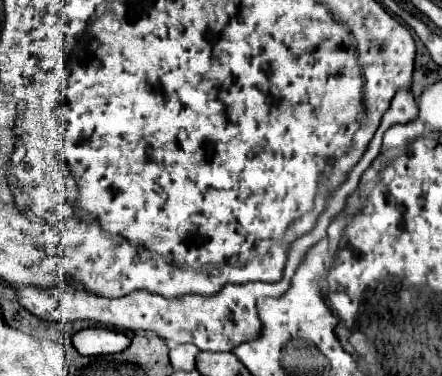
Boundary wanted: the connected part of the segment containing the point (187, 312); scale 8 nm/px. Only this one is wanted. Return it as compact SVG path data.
M400 91L396 93L396 97L392 99L392 105L388 107L388 111L382 117L382 123L378 127L378 131L374 133L372 141L368 143L368 149L364 151L364 155L360 157L360 161L356 163L356 167L352 169L352 173L348 173L346 181L336 187L326 201L324 211L320 213L320 217L316 219L316 225L312 231L308 231L306 235L298 237L296 241L292 241L290 249L288 249L288 259L286 259L286 267L282 273L282 279L276 283L244 283L244 285L224 285L222 291L214 293L214 295L186 295L186 297L160 297L156 293L148 293L148 291L136 291L136 293L128 293L128 297L120 297L120 299L106 299L94 293L88 293L78 281L74 281L72 277L60 277L60 281L50 287L50 289L40 289L34 285L20 285L16 287L16 295L18 301L24 309L28 309L32 315L46 319L46 321L98 321L110 327L118 327L118 329L128 329L128 331L154 331L158 337L166 339L166 341L176 341L176 343L192 343L196 345L200 351L232 351L236 345L256 339L260 333L260 319L258 319L258 309L256 309L256 301L262 295L274 295L280 297L288 291L290 285L290 277L294 275L296 267L300 265L304 253L308 247L312 247L314 241L320 241L322 237L326 237L326 227L330 223L330 219L334 215L338 215L344 205L346 205L346 197L356 191L360 175L370 167L370 163L374 161L374 157L380 151L382 145L382 135L390 125L396 123L408 123L416 117L418 107L416 101L412 97L410 91Z

